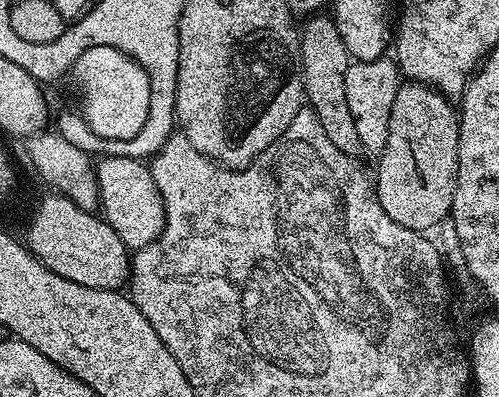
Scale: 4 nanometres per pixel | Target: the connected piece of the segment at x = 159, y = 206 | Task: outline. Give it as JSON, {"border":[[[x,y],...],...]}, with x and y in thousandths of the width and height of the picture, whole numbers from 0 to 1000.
{"border":[[[200,395],[190,443],[198,451],[202,547],[222,567],[226,584],[234,584],[234,594],[242,594],[251,617],[275,632],[313,610],[331,564],[331,524],[323,484],[315,463],[307,463],[301,416],[275,398]]]}

